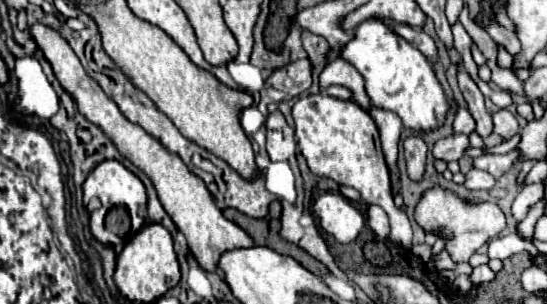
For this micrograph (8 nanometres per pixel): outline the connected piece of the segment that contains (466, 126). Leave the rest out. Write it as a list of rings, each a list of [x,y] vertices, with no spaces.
[[[460,109],[458,113],[456,113],[456,119],[454,119],[454,123],[452,123],[452,129],[454,129],[454,133],[458,135],[458,133],[470,133],[470,131],[474,131],[474,119],[472,119],[472,115],[470,115],[470,111],[468,109]]]

